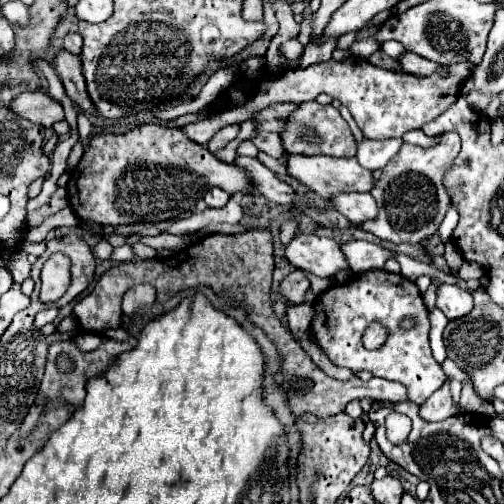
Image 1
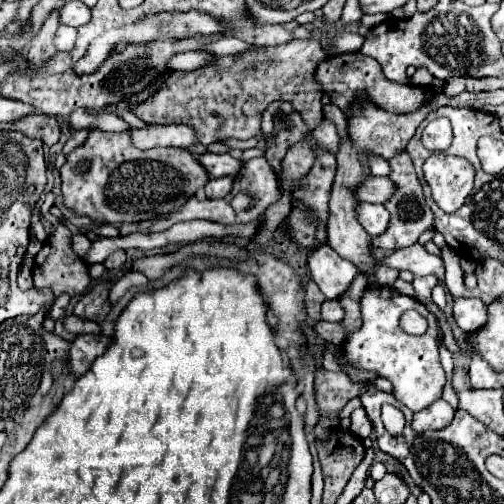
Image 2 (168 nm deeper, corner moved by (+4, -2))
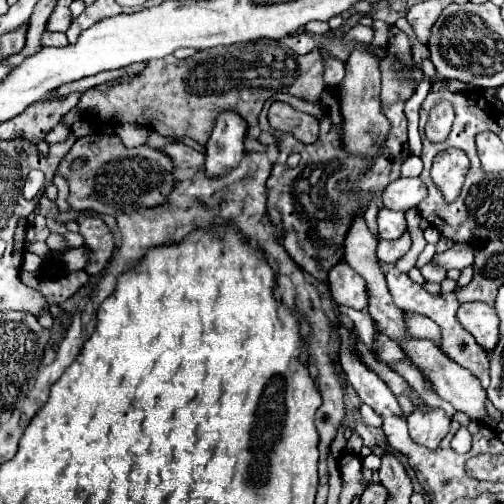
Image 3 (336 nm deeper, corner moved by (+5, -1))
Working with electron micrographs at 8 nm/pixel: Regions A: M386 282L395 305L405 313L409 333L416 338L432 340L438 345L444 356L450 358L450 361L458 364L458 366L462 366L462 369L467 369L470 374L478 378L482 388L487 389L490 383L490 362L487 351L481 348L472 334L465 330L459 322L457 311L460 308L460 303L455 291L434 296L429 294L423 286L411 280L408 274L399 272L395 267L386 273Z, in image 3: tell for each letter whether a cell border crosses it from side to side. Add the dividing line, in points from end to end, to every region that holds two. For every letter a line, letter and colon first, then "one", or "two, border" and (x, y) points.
A: two, border (405, 313), (418, 313), (431, 319), (437, 325), (439, 331), (438, 344)

